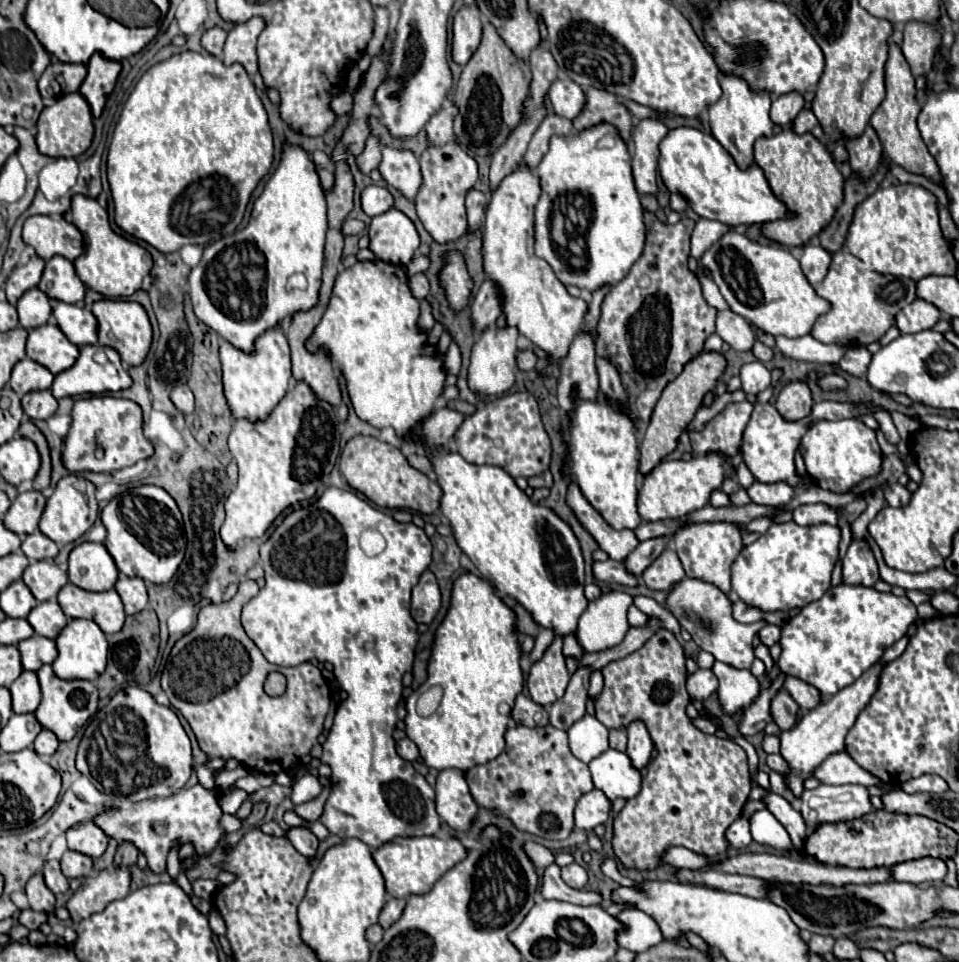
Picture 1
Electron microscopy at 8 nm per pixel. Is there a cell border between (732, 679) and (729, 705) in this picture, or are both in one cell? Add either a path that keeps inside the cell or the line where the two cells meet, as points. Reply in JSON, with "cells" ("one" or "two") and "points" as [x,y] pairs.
{"cells":"one","points":[[736,692]]}

